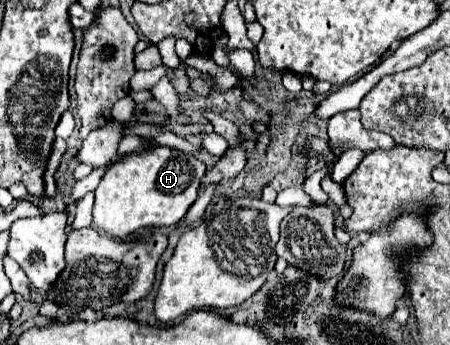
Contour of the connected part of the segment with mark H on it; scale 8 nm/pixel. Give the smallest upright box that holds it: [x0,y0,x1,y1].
[94,147,206,239]

